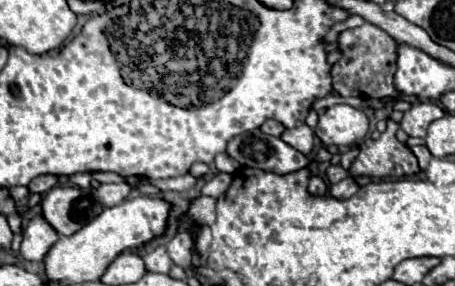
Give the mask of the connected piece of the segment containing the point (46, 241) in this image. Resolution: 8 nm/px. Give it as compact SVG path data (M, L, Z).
M40 214L30 220L22 236L24 240L20 246L20 256L30 262L40 262L46 256L46 252L54 246L54 242L58 240L56 230Z

